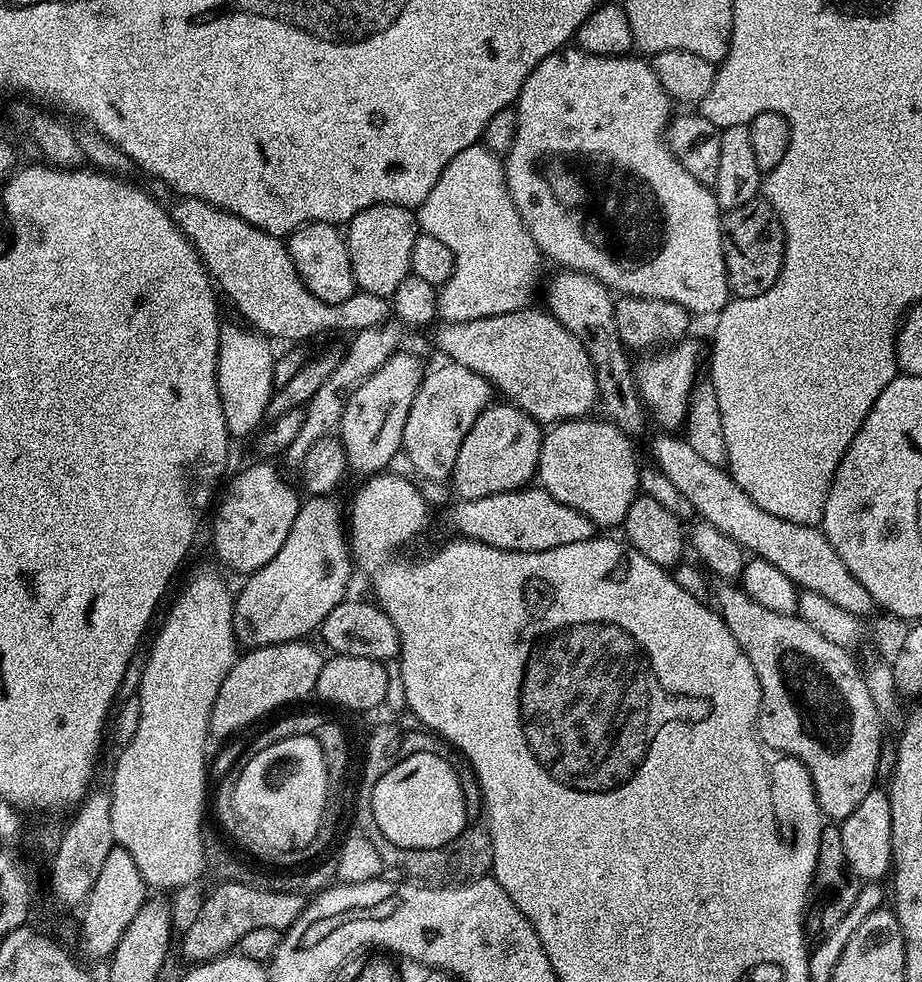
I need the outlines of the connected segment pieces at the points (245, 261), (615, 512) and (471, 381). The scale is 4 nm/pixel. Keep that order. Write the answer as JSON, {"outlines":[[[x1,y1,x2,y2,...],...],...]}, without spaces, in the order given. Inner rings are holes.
{"outlines":[[[177,195,175,199,170,204,172,221,196,247,209,276,232,299,237,310,245,316,243,319,265,337,273,341,308,340,323,332,355,334,380,330,387,325,384,323,388,316,390,320,393,315,391,303,385,297,369,292,357,290,341,304,327,304,322,298,314,298,302,282,281,237,272,236,234,213,193,196]],[[607,419,592,420,562,420,544,432,544,441,540,451,540,466,538,469,539,487,546,489,558,502,586,514,601,529,623,525,626,510,636,501,640,487,641,465,636,464,636,452,632,449,633,441,615,424,609,424]],[[444,362,441,368,433,372,431,369,420,384,414,406,410,406,410,414,406,418,402,452,405,457,408,455,413,470,425,481,447,481,454,470,454,462,458,458,458,450,462,450,466,434,470,434,474,422,478,422,478,418,493,400,494,389,486,378,482,378,482,374,474,374,474,370,466,370,466,366,451,362]]]}

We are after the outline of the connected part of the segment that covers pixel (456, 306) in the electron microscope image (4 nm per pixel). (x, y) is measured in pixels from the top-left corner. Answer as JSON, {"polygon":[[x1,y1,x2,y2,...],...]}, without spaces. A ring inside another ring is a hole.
{"polygon":[[477,142,462,150,462,154,454,157,446,170,442,170,438,182,434,182,434,190,430,190,430,194,419,206,418,228,423,235,438,238,438,242,450,246,454,254,454,274,438,292,438,316,441,321,449,324,470,322,529,307,531,300,528,299,536,288,542,253,514,206,504,177,504,160,485,148,483,143]]}

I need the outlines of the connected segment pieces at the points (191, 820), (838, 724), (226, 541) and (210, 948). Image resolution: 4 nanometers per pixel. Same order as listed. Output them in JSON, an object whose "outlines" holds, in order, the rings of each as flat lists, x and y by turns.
{"outlines":[[[196,572,184,584,184,589,180,592,180,597,172,604,172,609,168,612,168,617,160,624,160,633,152,640,152,649,146,652,144,662,144,673,140,683,140,705,142,706,142,718,138,718,138,731,134,733,134,738,130,738,128,744,119,749,120,757,116,760,116,769,112,772,112,784,110,791,112,793,112,805,110,806,110,822,113,825,113,831,116,843,119,847,126,849,134,862,138,865,146,884,153,889,168,888,175,890,182,885,199,881,200,874,207,867,207,856,204,853,206,843,204,833,200,827,204,824,204,787,208,784,208,764,204,761,204,751,208,748,210,741,210,714,214,706,214,698,218,698,218,690,226,678,226,674,234,666,238,658,238,641,234,634,232,625,232,606,234,603,233,589,228,589,224,585,224,580,216,572]],[[712,576,710,583,715,603,720,603,720,616,730,634,734,634,734,642,742,646,742,654,750,658,754,674,758,674,760,713,754,727,759,739,767,747,769,744,776,754,802,762,812,779,821,813,832,822,845,820,854,814,858,802,873,791,875,784,872,783,878,777,880,766,882,717,874,706,874,698,870,698,870,690,866,690,865,673,862,668,860,672,859,666,852,661,853,653,849,649,830,642,830,638,822,638,822,634,818,634,818,630,798,614,787,616,766,610,766,606,758,606,754,598,745,594,743,587,721,576]],[[260,463,264,464,252,464,232,481,227,481,228,489,227,484,223,489,224,501,215,505,216,513,215,508,211,513,212,548,217,558,240,578,262,570,262,566,282,550,282,542,286,542,286,534,290,534,290,526,294,526,302,503,302,496,284,481,285,473,272,465,275,463]],[[226,880,217,885,213,892,211,890,205,895,200,917,192,926,183,929,181,936,184,937,178,940,180,956,192,966,229,955,240,940,250,934,250,930,287,932,302,914,306,903,305,897,298,894,279,893,278,890,266,890,257,885,255,888,252,882]]]}

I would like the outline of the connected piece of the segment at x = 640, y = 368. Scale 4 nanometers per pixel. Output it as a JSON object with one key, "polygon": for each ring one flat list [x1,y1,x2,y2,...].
{"polygon":[[685,338,677,340,675,344,671,345,667,350,656,350,651,354,645,355,644,360,635,365,634,373,636,376,636,385,640,387,640,398,646,409,647,415,652,416,661,424,661,429,676,430,676,428,685,423,688,419,688,406,692,402,694,389,697,387,698,379,696,375,700,372,700,344,693,338]]}

